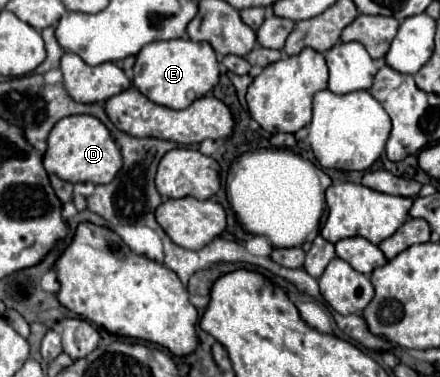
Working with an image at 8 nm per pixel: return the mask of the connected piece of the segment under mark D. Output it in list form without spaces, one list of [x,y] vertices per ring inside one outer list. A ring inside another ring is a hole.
[[[70,115],[60,119],[50,135],[44,153],[44,169],[68,183],[110,183],[122,167],[122,155],[104,123],[92,115]]]

